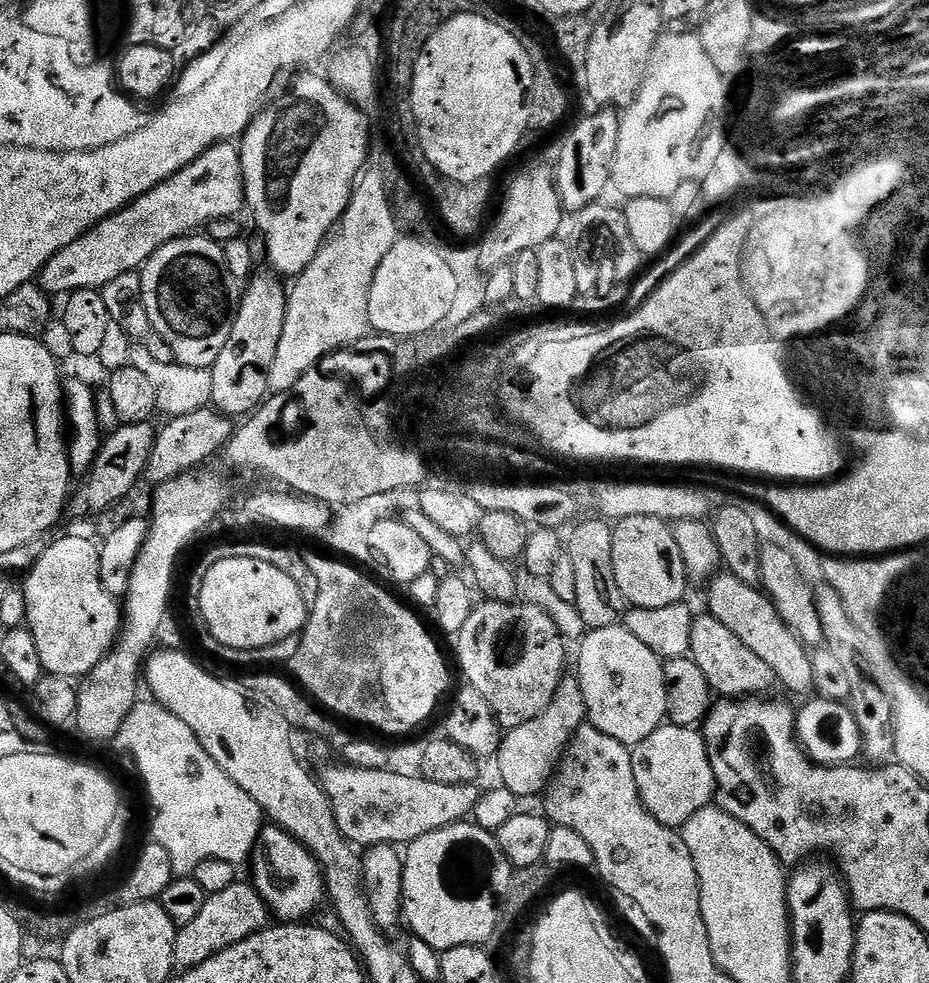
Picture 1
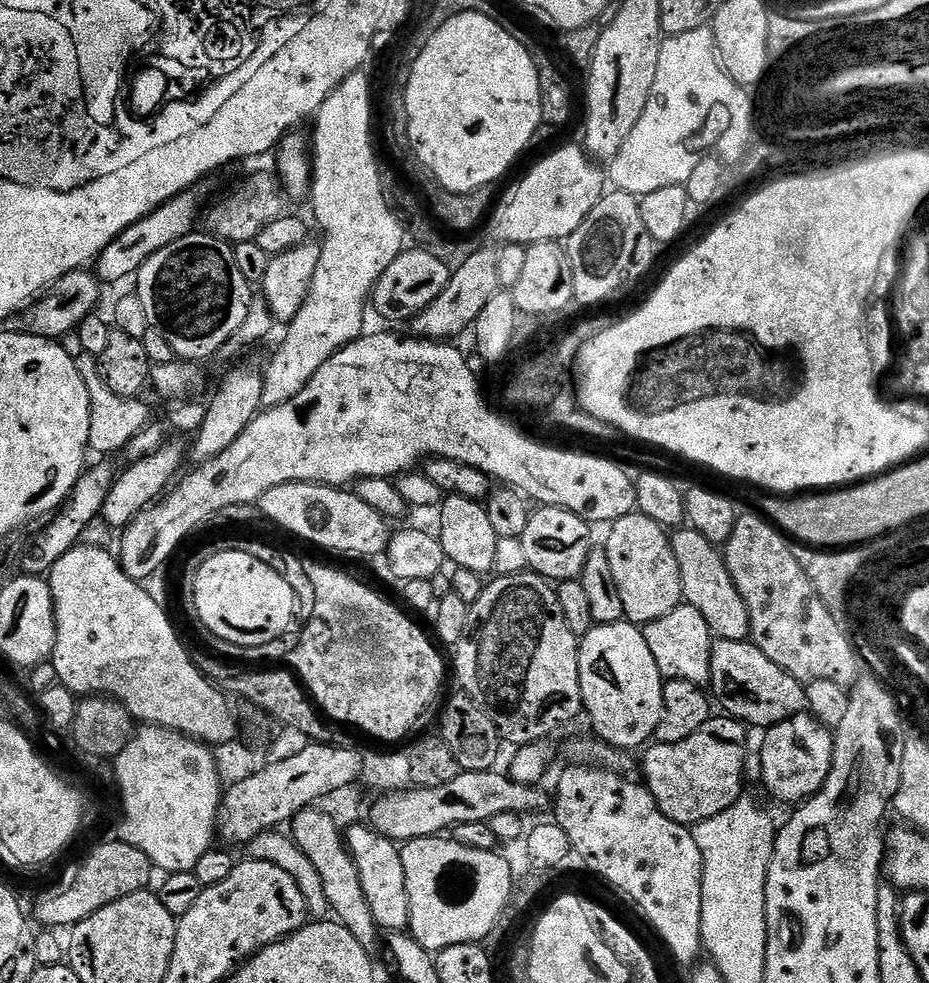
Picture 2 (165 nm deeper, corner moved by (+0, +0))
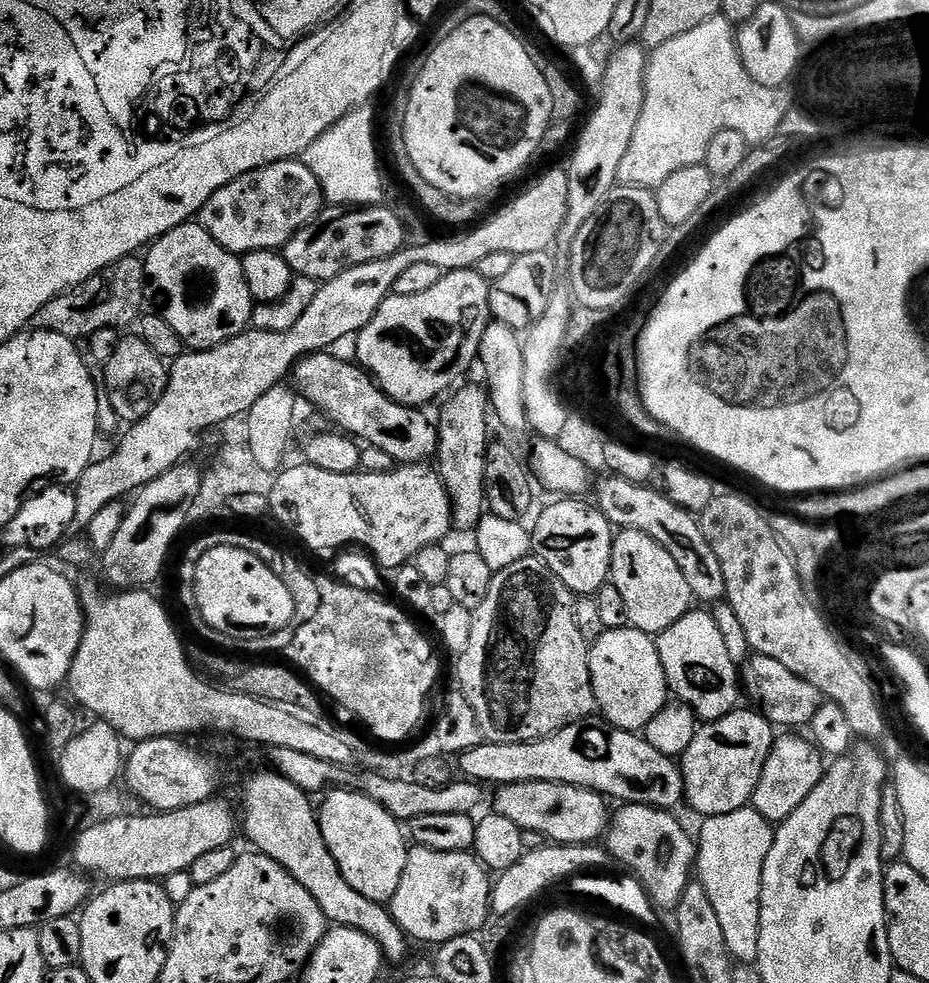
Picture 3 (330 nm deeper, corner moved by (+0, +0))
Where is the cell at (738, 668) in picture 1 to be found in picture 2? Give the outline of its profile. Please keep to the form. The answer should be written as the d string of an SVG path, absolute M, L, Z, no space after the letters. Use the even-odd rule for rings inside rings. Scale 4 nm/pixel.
M713 639L712 653L710 654L710 692L718 701L725 713L734 720L739 720L745 726L751 726L753 729L767 730L773 728L775 724L786 722L791 716L801 715L805 711L805 685L799 680L795 680L782 666L774 666L758 646L748 640L717 640Z

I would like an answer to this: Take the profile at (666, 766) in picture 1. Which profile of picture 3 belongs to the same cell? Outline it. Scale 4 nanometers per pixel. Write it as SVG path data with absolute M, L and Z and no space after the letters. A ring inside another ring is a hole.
M737 707L736 711L726 714L717 720L701 723L694 734L694 742L679 757L680 773L684 779L684 800L700 818L730 814L739 808L751 805L752 795L762 778L762 770L766 766L766 758L774 743L773 725L769 724L759 711Z

